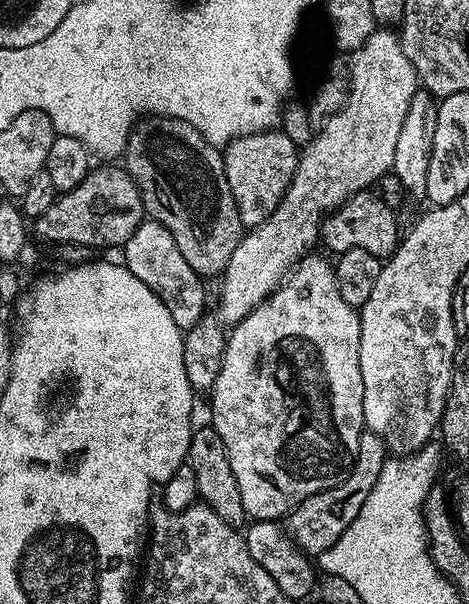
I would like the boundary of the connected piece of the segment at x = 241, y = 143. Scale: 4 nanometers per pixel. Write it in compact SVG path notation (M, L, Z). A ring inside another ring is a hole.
M282 130L255 132L238 136L223 149L224 173L230 182L230 194L234 194L240 221L245 229L257 228L279 206L294 178L298 146Z

